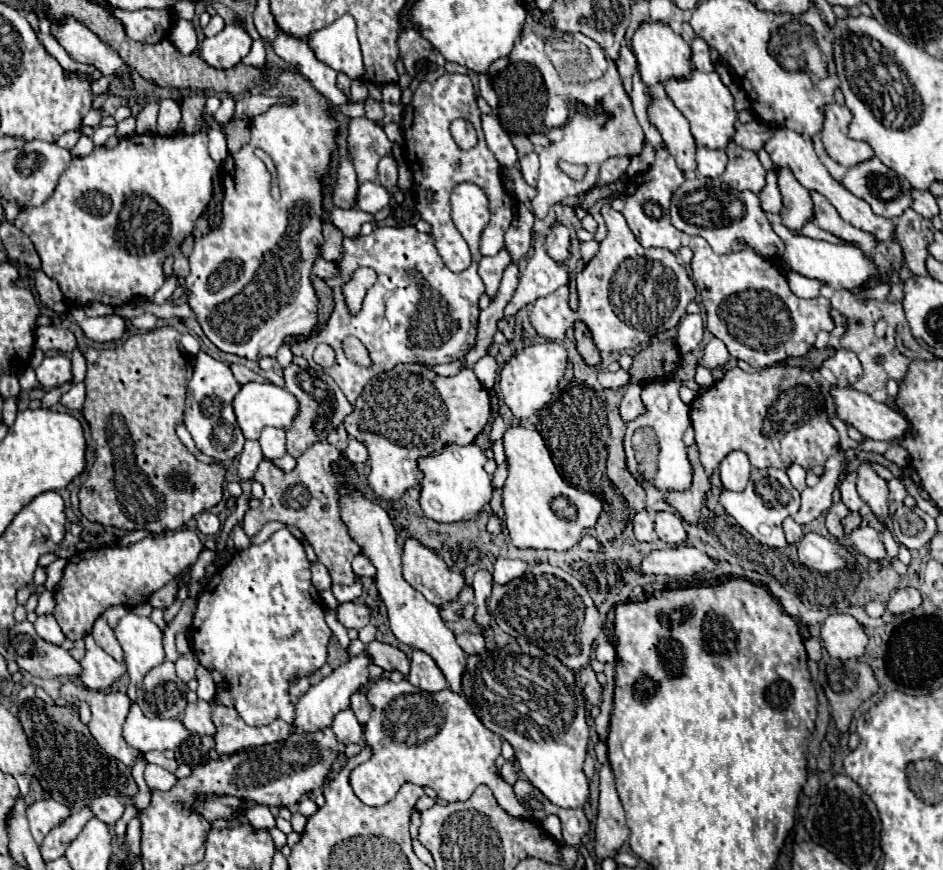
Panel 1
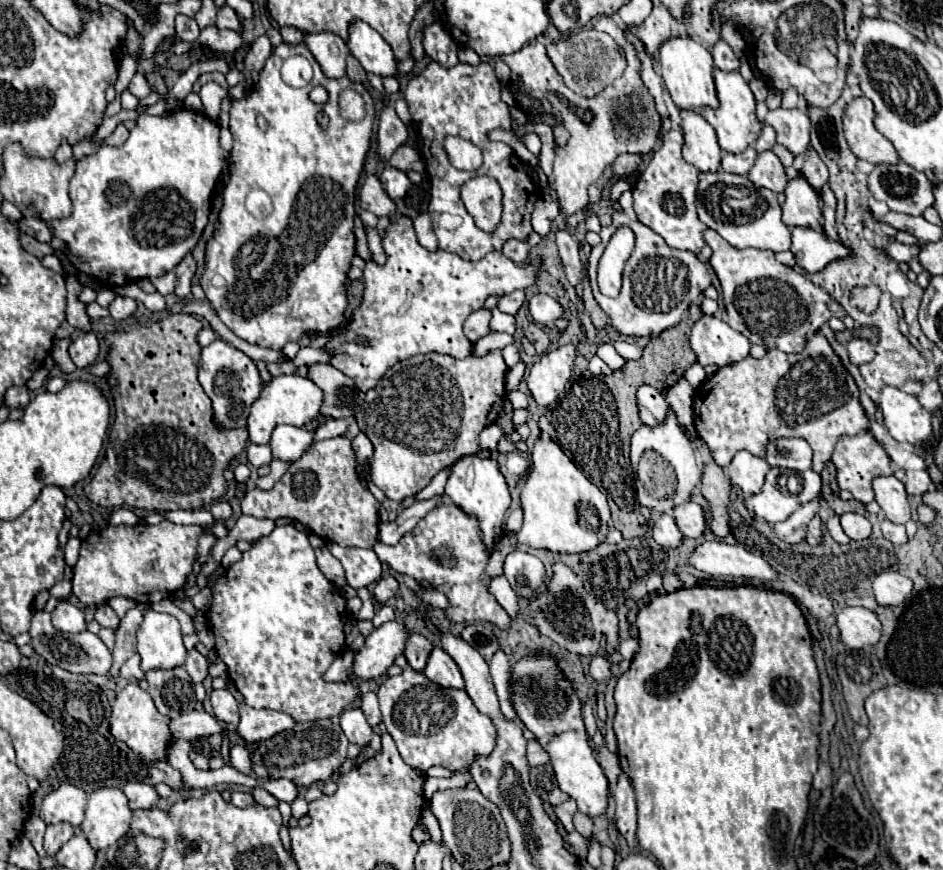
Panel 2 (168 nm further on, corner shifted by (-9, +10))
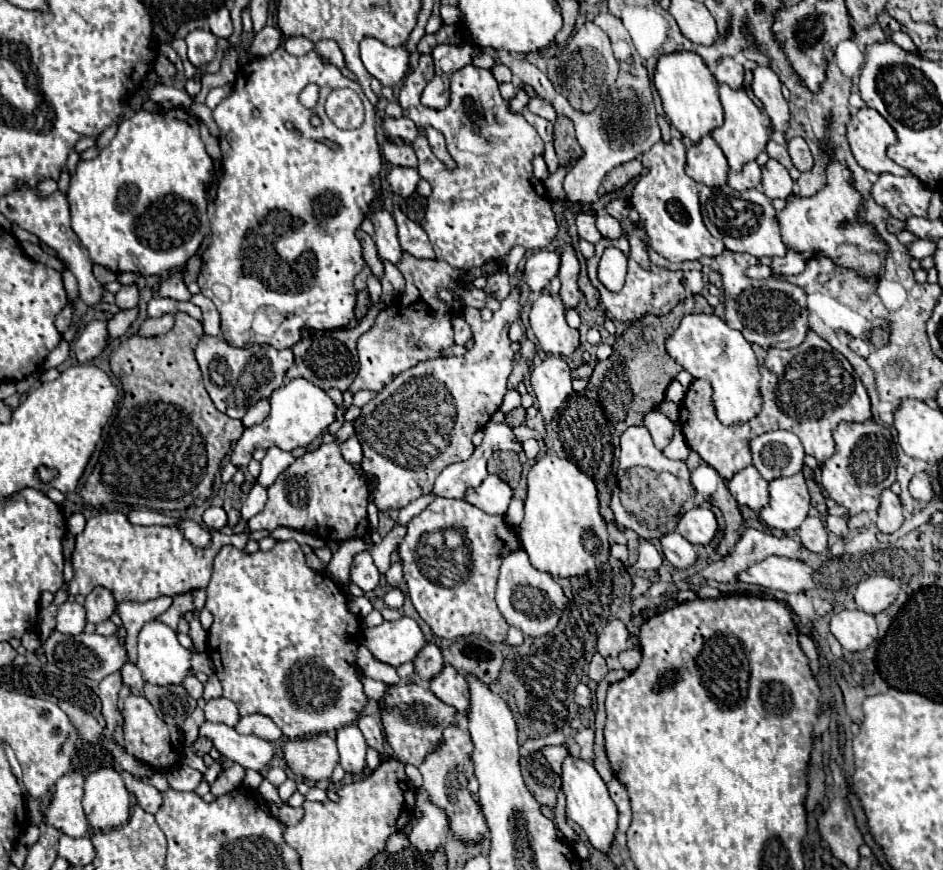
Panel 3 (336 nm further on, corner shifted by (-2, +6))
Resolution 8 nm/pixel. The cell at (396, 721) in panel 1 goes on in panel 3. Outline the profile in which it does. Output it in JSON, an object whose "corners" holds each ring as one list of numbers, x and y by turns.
{"corners":[[398,682,386,690,380,704,382,726,386,742,394,750,394,756,402,764,420,766,422,760,442,744,442,732,448,726,458,726,458,710,438,700,430,690,422,688,416,682]]}

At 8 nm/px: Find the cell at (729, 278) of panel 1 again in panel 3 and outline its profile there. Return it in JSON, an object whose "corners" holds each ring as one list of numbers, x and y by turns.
{"corners":[[722,250,716,256,718,274,724,286,724,322,742,332,742,336,750,344,758,344,762,348,794,348,804,342,808,326,808,308,806,308,806,294,796,284,790,284,784,278,770,276,764,280,756,280,746,276,748,266,756,266,760,260,746,252,730,252]]}

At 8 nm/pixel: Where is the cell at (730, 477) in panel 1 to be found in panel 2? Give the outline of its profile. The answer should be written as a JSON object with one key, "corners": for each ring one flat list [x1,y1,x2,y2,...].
{"corners":[[739,452,729,464,731,484,739,486,743,494,759,494,769,472,769,464,763,458,757,458,749,452]]}

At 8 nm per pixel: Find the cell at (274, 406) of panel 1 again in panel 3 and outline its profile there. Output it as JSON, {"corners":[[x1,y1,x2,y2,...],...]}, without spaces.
{"corners":[[290,380,286,382,282,388,276,388,270,396,270,416,252,428,246,428,242,438,238,440,234,452,232,452,232,464,236,466,246,466,250,462,250,456,256,448,270,448,270,446,278,446,282,450,294,450,296,446,306,446,310,444,318,434,322,434,326,430,328,424,334,422,334,408,336,404,328,398,328,394,310,384,308,380]]}

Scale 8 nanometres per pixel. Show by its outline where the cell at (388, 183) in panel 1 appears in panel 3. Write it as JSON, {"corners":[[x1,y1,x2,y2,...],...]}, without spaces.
{"corners":[[384,142,384,158,392,164,392,166,408,166,408,168,416,168,418,166,418,158,412,150,410,144,392,144,392,142]]}

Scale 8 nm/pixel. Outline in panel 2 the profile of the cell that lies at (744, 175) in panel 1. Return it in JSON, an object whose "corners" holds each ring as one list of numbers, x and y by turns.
{"corners":[[761,152,757,158,757,164,751,168,749,176,747,176,753,184,757,184,757,188,767,188,775,194,783,192,787,186,787,176,785,176,785,168,781,164,781,160,771,152]]}

